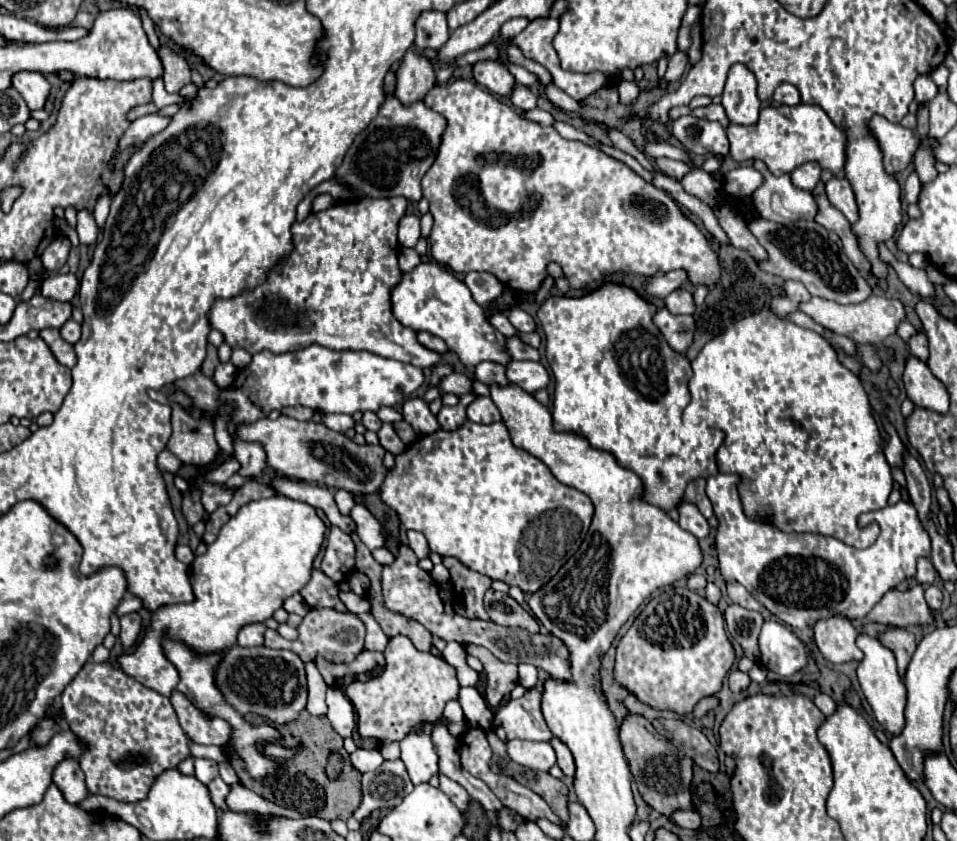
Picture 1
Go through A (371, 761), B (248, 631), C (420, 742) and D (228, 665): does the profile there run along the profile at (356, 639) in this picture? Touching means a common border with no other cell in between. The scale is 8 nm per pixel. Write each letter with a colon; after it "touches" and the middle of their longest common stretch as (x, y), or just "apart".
A: apart
B: touches (264, 636)
C: apart
D: touches (287, 649)

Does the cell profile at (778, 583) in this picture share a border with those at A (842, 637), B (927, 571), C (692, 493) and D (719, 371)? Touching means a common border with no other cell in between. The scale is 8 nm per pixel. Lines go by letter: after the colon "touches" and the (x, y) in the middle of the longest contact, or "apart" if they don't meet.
A: touches (831, 617)
B: touches (916, 565)
C: touches (709, 498)
D: touches (807, 532)

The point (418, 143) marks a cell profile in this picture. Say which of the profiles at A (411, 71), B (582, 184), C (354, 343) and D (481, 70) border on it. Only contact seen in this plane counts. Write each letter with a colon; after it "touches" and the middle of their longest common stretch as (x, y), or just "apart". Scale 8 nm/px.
A: touches (404, 103)
B: touches (439, 142)
C: touches (387, 197)
D: apart

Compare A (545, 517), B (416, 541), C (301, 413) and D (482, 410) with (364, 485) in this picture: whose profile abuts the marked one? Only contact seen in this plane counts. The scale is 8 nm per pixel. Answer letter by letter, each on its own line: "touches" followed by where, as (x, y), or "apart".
A: touches (383, 480)
B: apart
C: touches (295, 418)
D: apart

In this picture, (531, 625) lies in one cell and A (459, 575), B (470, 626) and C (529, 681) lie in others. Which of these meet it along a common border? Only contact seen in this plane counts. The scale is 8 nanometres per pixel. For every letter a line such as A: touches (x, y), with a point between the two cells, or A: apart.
A: touches (484, 607)
B: touches (514, 626)
C: apart

